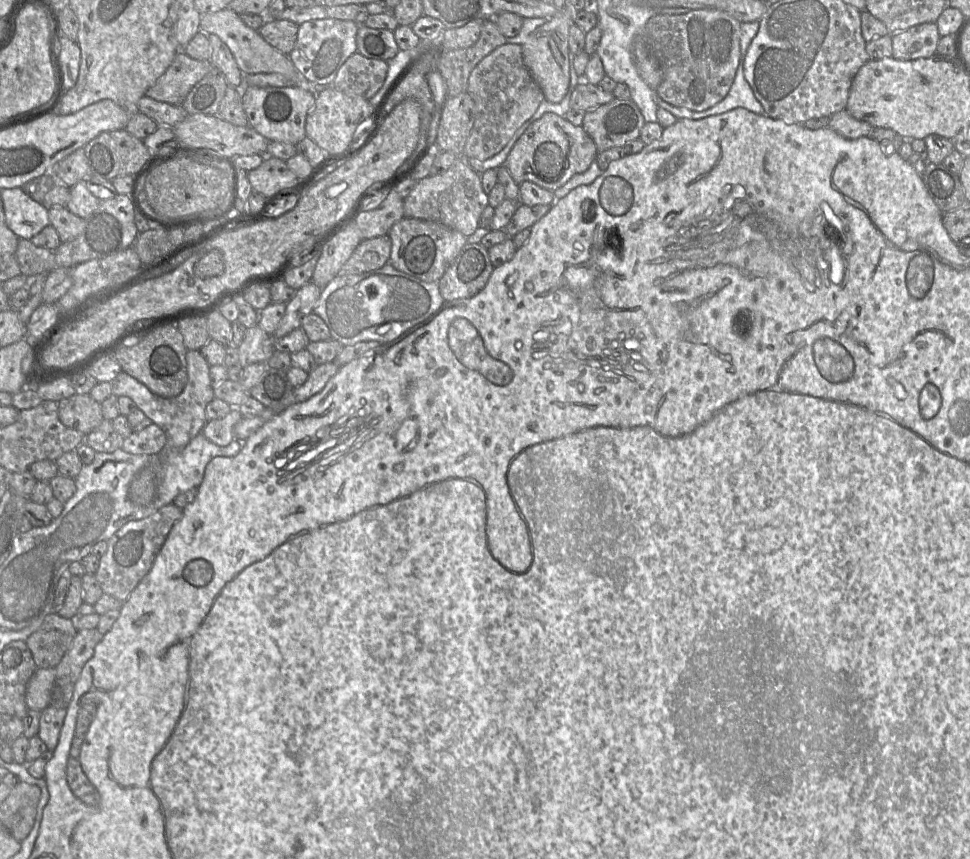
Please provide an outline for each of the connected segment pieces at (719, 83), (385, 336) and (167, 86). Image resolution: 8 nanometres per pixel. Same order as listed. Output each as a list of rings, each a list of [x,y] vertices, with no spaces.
[[[716,8],[692,9],[686,14],[679,15],[657,14],[652,16],[646,23],[644,29],[644,37],[651,55],[656,59],[662,71],[662,82],[656,89],[656,92],[660,98],[674,106],[684,107],[694,111],[703,111],[716,105],[728,94],[734,82],[741,56],[741,22],[739,22],[733,16],[731,16],[725,11]]]
[[[388,262],[380,269],[362,274],[336,276],[324,288],[313,313],[328,326],[331,339],[342,346],[354,345],[362,341],[377,341],[390,344],[405,333],[427,322],[445,304],[438,282],[425,282],[395,269]]]
[[[179,50],[170,66],[150,87],[145,96],[181,105],[187,94],[212,68],[209,60],[195,60]]]

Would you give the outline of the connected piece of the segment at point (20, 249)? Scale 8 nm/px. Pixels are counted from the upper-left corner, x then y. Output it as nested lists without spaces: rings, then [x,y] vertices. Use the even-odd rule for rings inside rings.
[[[19,239],[15,256],[21,273],[28,278],[48,274],[55,266],[55,251],[34,245],[31,240]]]

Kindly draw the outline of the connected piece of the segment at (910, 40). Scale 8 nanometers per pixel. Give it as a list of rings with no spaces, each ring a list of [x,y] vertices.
[[[923,23],[889,35],[892,37],[892,57],[895,59],[912,61],[937,54],[940,35],[936,23]]]

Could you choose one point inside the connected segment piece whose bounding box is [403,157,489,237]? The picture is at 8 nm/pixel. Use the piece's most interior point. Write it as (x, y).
(455, 198)

